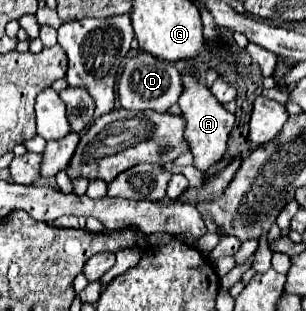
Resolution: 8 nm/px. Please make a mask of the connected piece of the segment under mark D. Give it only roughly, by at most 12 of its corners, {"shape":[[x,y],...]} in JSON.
{"shape":[[153,55],[125,61],[123,109],[169,111],[181,95],[179,71]]}

